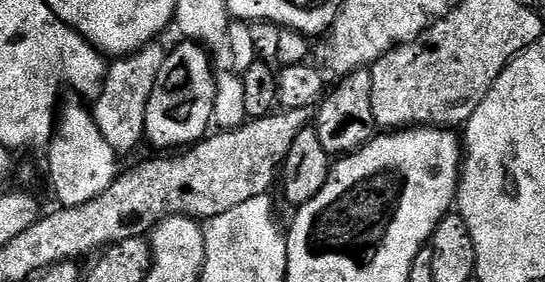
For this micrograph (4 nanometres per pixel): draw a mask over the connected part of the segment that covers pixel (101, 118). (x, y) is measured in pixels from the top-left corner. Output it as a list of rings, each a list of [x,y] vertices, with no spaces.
[[[151,43],[119,57],[106,70],[106,80],[96,94],[92,105],[94,122],[100,127],[100,135],[108,139],[115,153],[125,155],[130,153],[138,144],[143,144],[146,135],[146,104],[152,95],[152,87],[156,87],[156,75],[160,67],[164,67],[164,59],[168,52],[167,46]]]

